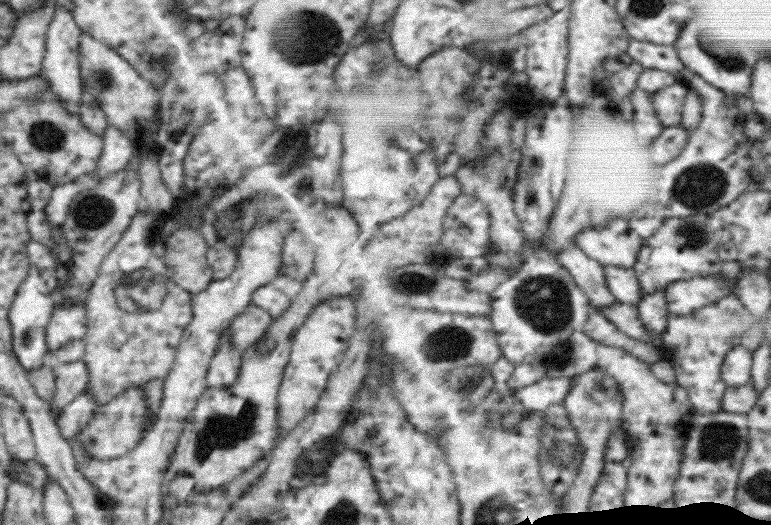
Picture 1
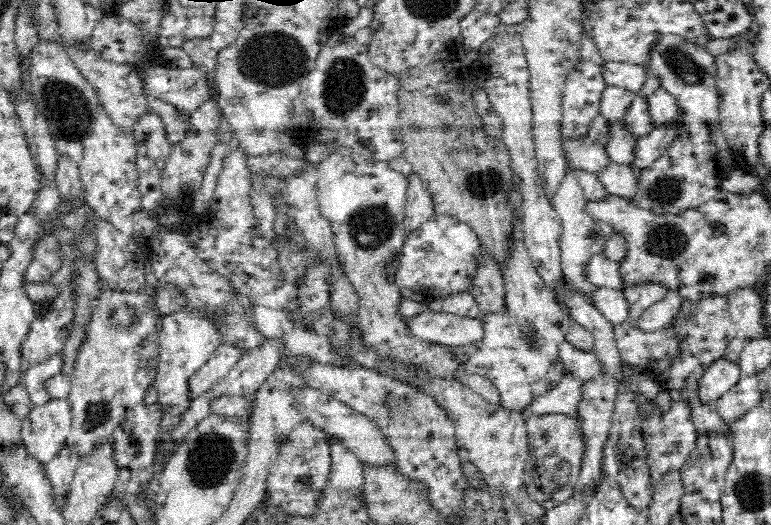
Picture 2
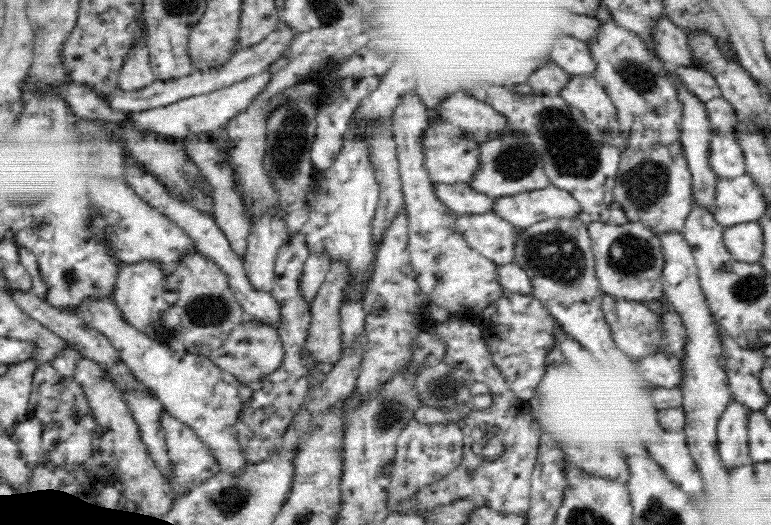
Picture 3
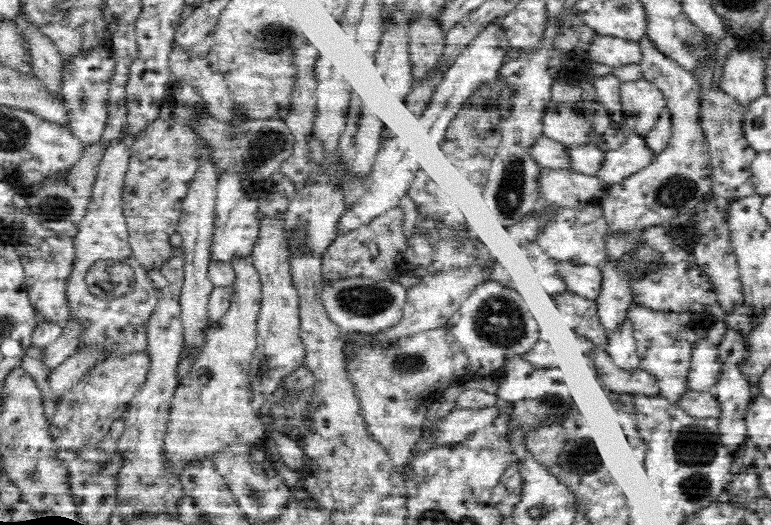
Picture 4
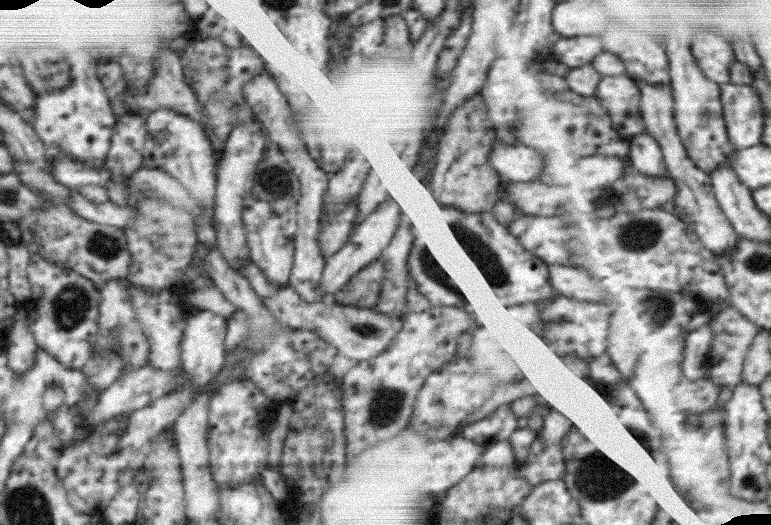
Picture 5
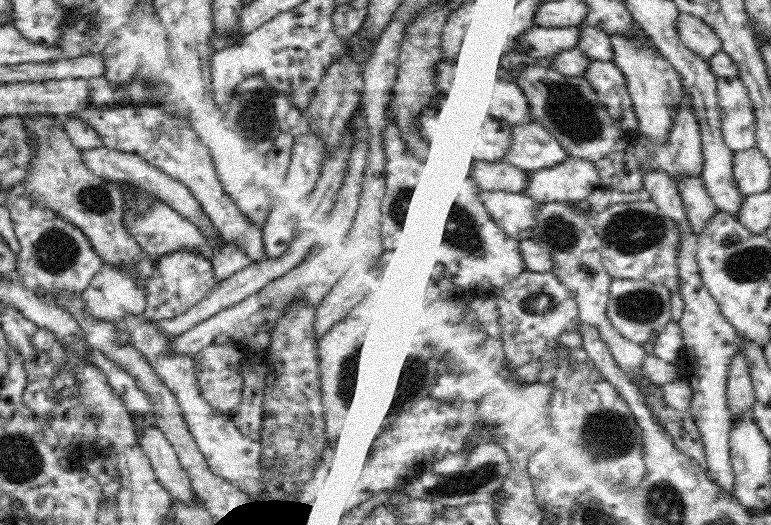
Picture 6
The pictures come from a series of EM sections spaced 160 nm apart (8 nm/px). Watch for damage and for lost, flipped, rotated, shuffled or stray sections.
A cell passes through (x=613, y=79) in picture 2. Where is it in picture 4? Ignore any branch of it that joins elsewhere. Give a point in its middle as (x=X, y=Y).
(x=608, y=51)

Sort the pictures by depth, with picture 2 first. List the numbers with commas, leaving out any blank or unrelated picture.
2, 1, 4, 5, 6, 3

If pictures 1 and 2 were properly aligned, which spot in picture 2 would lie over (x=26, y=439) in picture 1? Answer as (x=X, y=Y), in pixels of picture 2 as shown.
(x=20, y=476)

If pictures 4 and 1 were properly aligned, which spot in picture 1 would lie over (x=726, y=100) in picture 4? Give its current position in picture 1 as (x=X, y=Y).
(x=748, y=100)

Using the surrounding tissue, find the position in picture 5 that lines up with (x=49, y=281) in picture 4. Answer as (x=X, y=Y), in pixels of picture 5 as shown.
(x=57, y=340)

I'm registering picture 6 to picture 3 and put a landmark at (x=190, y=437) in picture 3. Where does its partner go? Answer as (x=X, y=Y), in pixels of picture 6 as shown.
(x=166, y=403)

